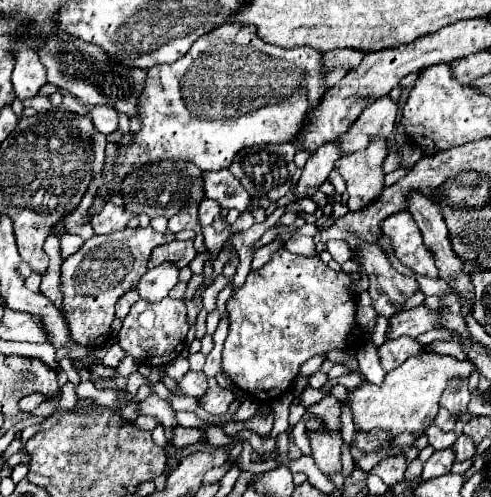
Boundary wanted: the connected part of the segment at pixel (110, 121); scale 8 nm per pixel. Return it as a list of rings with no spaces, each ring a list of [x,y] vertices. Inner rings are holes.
[[[107,106],[91,108],[91,118],[97,132],[101,134],[111,134],[119,128],[119,112],[115,108],[107,108]]]

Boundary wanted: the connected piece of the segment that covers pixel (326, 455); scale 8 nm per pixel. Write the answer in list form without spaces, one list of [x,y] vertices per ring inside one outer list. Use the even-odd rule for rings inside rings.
[[[323,426],[311,434],[311,448],[313,458],[319,470],[327,476],[341,472],[341,436],[339,434],[325,434]]]

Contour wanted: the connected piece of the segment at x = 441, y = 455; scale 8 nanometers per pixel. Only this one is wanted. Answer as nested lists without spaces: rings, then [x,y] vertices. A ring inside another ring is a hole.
[[[451,448],[433,452],[433,456],[423,466],[421,478],[429,480],[429,478],[437,478],[437,476],[443,476],[443,474],[449,474],[453,462],[455,462],[455,454],[451,452]]]

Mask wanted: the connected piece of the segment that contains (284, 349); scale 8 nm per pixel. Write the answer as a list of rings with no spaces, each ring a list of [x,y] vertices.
[[[287,250],[275,252],[275,254],[271,256],[271,260],[269,260],[263,268],[259,268],[259,270],[255,270],[255,272],[249,272],[247,282],[245,282],[245,284],[233,294],[233,298],[227,302],[227,310],[229,310],[229,334],[227,334],[227,340],[225,340],[225,344],[223,344],[223,370],[225,370],[225,374],[229,374],[229,378],[233,380],[235,386],[239,386],[241,390],[249,392],[249,394],[251,394],[255,400],[259,400],[259,402],[273,402],[273,400],[277,400],[281,394],[289,392],[289,388],[291,388],[291,384],[293,384],[293,380],[295,380],[295,376],[297,376],[297,372],[299,372],[299,364],[301,364],[301,362],[305,362],[307,358],[317,356],[317,354],[325,356],[325,354],[329,354],[331,350],[343,350],[343,348],[347,348],[347,344],[349,344],[353,338],[363,338],[361,328],[359,328],[357,322],[355,322],[357,302],[355,302],[353,290],[351,290],[353,284],[355,284],[355,282],[353,282],[353,278],[351,278],[351,274],[347,274],[347,272],[343,272],[343,270],[339,270],[339,272],[331,270],[327,264],[321,262],[319,254],[315,254],[315,256],[297,256],[297,254],[291,254],[291,252],[287,252]]]

